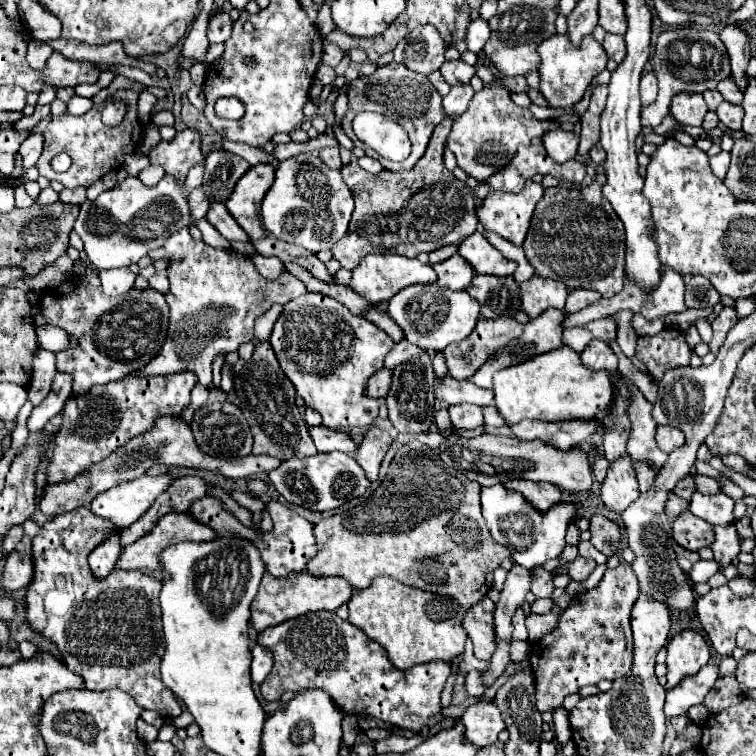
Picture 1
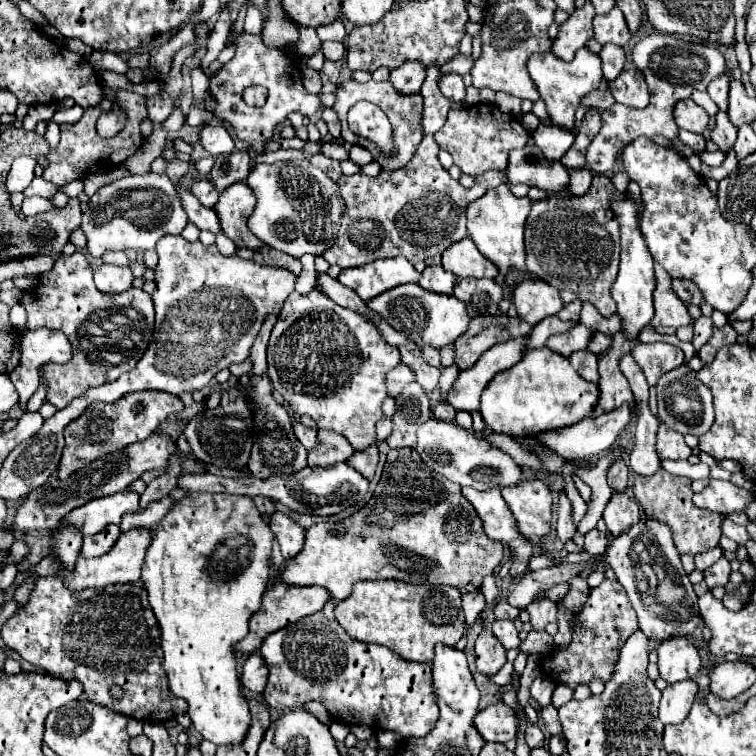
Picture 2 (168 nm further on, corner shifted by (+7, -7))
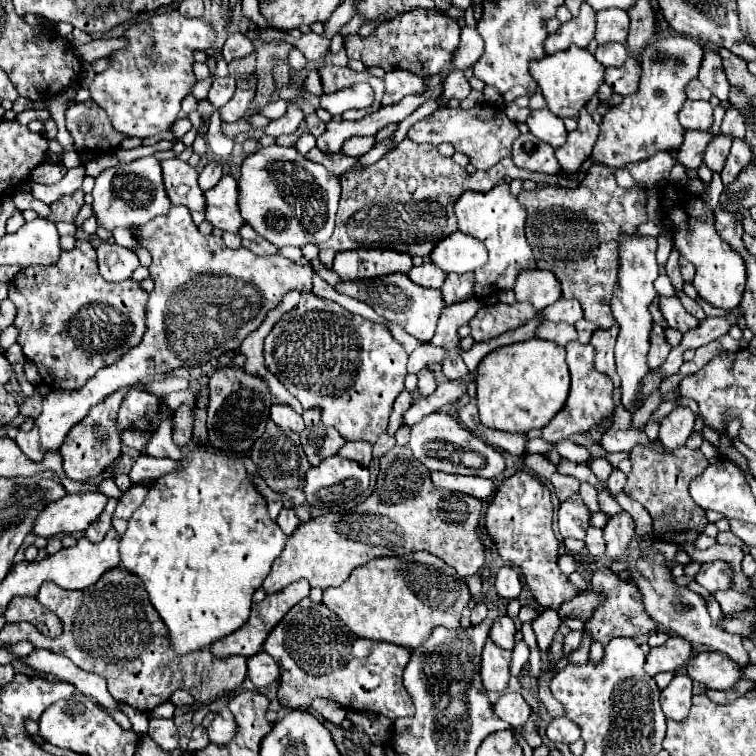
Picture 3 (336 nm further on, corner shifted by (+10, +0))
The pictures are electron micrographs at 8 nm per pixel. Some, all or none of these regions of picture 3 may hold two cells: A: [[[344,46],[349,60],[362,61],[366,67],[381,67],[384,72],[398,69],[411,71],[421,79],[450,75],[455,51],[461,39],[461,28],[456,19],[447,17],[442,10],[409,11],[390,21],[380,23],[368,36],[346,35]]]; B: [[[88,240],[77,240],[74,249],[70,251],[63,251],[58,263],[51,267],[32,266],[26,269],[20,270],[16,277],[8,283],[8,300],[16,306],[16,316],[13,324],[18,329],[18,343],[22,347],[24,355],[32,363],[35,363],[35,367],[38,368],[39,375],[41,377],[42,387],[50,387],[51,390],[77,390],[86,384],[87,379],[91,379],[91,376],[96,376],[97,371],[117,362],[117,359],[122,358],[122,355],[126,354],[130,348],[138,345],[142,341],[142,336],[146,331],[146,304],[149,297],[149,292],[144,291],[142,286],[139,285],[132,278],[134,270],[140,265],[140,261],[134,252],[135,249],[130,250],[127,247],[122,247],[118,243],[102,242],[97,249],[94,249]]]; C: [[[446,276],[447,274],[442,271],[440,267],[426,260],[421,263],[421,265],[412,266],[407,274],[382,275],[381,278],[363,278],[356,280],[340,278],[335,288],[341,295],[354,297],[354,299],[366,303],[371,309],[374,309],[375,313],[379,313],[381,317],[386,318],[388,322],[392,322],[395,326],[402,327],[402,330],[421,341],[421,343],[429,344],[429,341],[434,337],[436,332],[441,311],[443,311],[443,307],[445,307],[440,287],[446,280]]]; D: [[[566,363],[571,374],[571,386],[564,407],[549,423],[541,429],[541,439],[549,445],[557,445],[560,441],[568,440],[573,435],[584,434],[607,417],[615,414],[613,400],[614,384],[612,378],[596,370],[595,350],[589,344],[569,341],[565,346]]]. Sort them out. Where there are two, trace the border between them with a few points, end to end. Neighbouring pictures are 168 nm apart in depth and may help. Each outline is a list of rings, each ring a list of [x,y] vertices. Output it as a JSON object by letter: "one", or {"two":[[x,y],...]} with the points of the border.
{"A":"one","B":{"two":[[96,249],[98,271],[105,280],[120,282],[126,278],[130,279]]},"C":{"two":[[407,273],[419,285],[439,288]]},"D":"one"}

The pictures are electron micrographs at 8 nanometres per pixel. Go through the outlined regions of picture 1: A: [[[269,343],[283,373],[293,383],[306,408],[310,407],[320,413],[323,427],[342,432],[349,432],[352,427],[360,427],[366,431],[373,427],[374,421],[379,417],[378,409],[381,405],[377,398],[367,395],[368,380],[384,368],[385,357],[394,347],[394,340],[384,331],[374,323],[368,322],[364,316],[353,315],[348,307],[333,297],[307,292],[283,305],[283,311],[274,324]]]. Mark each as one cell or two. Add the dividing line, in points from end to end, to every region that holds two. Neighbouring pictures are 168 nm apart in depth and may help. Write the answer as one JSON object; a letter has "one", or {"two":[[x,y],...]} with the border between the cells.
{"A":"one"}

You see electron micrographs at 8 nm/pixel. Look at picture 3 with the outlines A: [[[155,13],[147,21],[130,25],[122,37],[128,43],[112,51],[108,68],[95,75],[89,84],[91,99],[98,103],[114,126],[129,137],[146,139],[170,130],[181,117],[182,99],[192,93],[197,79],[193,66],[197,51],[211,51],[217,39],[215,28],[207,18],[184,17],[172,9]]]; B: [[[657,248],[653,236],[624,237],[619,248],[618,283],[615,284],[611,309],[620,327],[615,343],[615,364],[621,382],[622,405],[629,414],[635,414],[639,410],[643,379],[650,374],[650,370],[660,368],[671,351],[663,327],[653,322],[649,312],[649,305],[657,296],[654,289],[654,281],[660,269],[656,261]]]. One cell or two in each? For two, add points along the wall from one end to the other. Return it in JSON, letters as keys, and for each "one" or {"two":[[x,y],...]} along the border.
{"A":"one","B":{"two":[[653,322],[649,332],[649,346],[646,355],[647,364],[651,369]]}}

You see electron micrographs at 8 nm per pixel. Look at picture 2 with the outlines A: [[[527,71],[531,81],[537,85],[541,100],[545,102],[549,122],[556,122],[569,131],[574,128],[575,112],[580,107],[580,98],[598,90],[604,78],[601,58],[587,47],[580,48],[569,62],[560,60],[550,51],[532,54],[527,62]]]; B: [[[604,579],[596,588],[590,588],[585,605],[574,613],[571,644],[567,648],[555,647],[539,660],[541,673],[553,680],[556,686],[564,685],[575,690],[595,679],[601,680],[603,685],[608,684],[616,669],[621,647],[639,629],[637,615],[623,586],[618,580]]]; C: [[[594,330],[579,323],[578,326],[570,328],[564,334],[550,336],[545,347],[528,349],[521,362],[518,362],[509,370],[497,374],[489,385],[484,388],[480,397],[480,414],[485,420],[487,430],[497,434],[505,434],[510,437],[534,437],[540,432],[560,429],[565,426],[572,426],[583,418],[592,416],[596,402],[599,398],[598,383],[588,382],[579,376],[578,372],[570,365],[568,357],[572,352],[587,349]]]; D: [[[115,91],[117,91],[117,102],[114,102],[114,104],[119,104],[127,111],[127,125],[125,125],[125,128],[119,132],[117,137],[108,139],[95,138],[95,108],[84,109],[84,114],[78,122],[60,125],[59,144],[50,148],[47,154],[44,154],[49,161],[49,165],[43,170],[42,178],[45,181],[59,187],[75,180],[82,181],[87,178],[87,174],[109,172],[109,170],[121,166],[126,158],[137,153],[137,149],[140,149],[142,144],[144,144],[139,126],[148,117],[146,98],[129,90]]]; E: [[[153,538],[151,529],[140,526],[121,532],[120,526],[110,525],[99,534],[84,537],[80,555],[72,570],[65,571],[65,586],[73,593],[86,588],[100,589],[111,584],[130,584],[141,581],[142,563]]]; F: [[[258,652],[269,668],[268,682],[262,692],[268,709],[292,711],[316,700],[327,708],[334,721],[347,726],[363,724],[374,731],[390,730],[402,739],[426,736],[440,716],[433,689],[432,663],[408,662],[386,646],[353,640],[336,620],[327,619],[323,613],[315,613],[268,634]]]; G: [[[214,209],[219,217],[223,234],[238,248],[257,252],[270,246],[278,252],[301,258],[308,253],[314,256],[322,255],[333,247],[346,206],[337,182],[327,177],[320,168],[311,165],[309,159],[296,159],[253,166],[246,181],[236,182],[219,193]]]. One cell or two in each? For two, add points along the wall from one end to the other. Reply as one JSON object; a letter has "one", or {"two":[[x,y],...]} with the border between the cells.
{"A":"one","B":"one","C":{"two":[[545,347],[556,351],[567,357]]},"D":"one","E":{"two":[[122,533],[113,542],[109,551],[97,557],[80,556]]},"F":"one","G":{"two":[[246,181],[256,200],[247,226],[266,245]]}}

